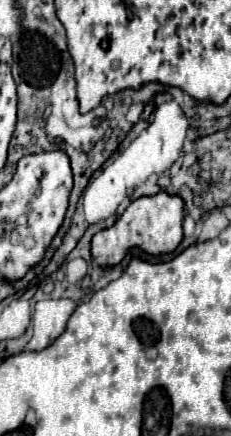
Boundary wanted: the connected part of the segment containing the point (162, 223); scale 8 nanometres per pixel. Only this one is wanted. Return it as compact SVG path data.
M159 191L151 197L139 197L125 209L125 213L111 227L95 233L91 243L91 255L99 265L117 265L131 247L141 247L151 255L171 253L183 239L183 217L185 201L179 195Z

